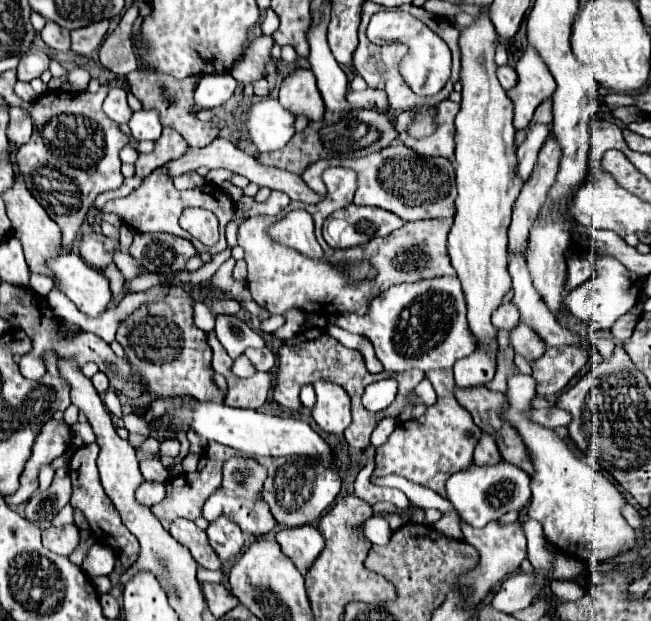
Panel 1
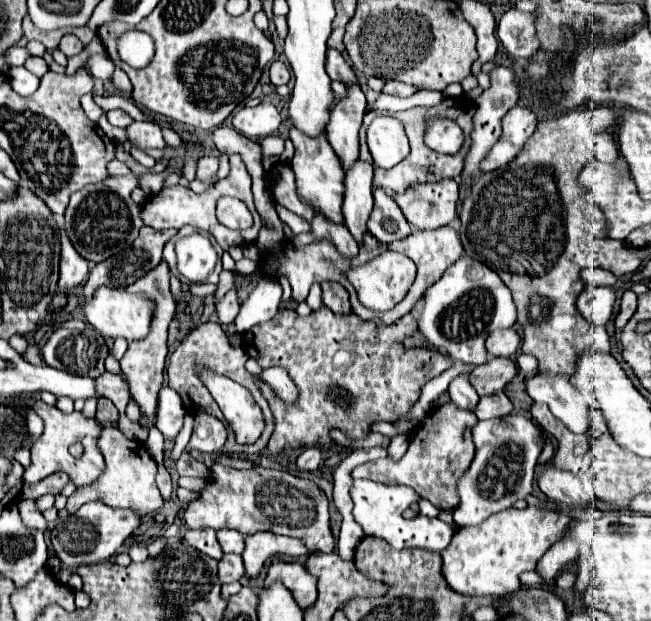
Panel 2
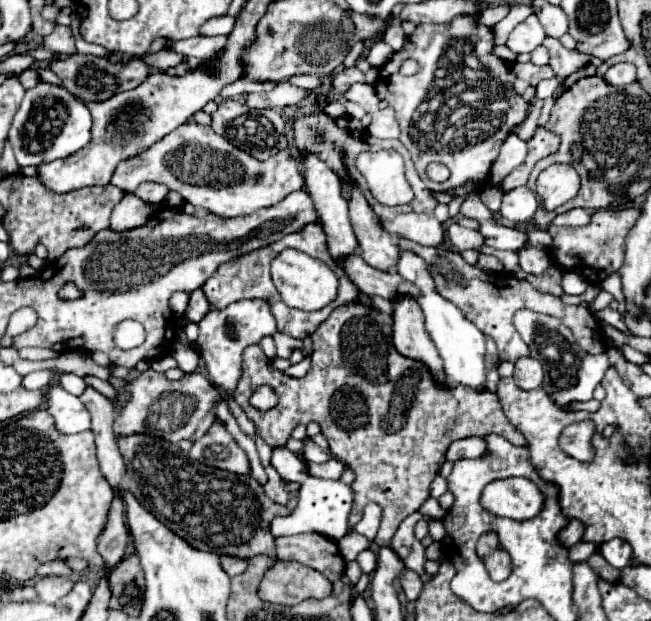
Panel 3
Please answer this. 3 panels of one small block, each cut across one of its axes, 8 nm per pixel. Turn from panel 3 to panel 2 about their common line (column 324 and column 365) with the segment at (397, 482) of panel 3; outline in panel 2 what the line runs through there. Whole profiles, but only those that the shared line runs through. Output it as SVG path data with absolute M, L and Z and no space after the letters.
M416 304L412 312L408 312L404 318L396 320L390 326L382 326L376 322L368 322L358 318L354 312L350 314L334 314L328 306L318 308L310 316L300 316L296 310L282 308L276 318L252 326L248 332L242 334L242 348L248 352L260 366L282 366L288 370L290 378L294 380L298 388L298 400L296 404L286 404L276 396L270 384L260 384L260 390L264 398L268 400L272 412L276 430L268 442L268 454L292 454L300 448L322 448L332 450L336 454L348 452L348 448L342 448L340 444L332 442L328 436L330 430L342 430L348 438L362 440L370 434L370 426L374 422L396 422L404 414L412 410L412 406L420 398L420 390L426 382L448 370L452 366L452 358L442 350L430 350L430 348L404 348L406 338L422 338L416 326L416 318L422 310L422 304Z

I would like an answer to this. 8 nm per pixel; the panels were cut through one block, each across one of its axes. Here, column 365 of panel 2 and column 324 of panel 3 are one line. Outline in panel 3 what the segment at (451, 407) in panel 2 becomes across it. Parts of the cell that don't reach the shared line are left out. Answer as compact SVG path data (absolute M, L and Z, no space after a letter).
M336 458L324 462L324 464L312 464L308 462L308 468L310 468L310 474L316 476L316 478L326 478L326 480L338 480L344 472L344 464Z

